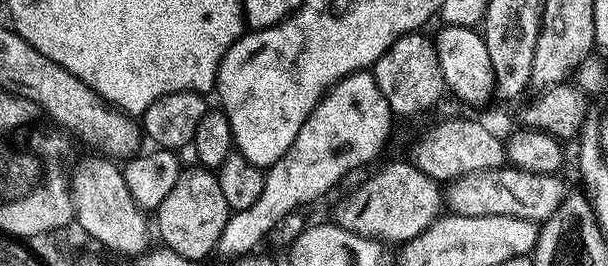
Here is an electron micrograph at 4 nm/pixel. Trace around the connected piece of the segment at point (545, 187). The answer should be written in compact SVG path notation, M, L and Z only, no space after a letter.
M508 166L451 183L450 192L448 188L448 204L449 207L451 204L454 207L451 209L460 216L515 216L525 220L545 222L557 217L560 209L567 203L566 184L562 178L558 174L552 176L532 174Z

